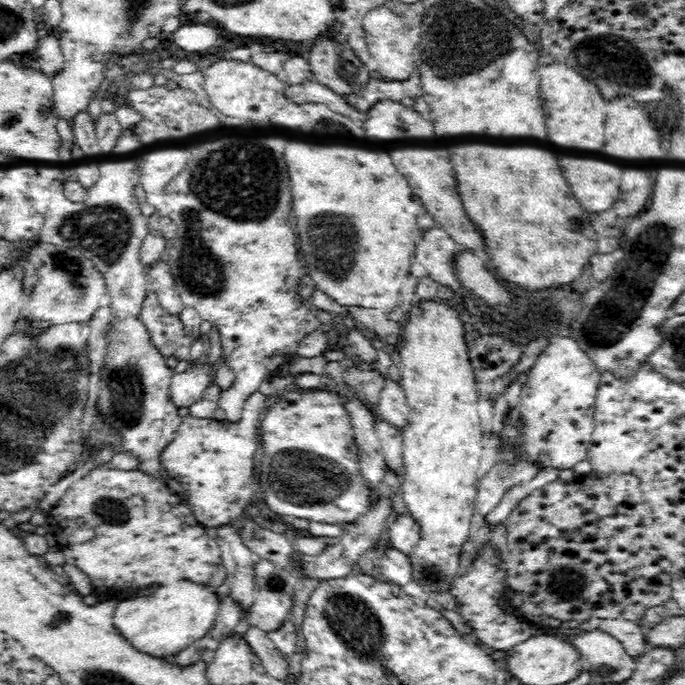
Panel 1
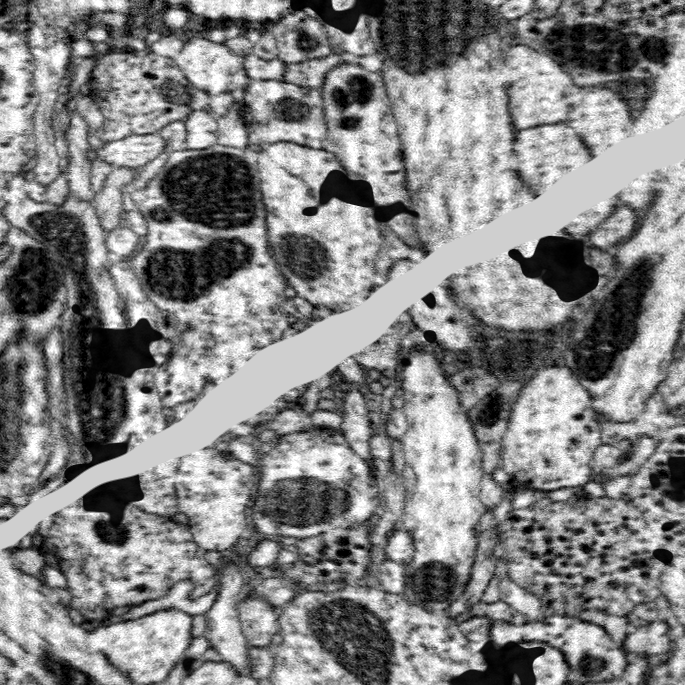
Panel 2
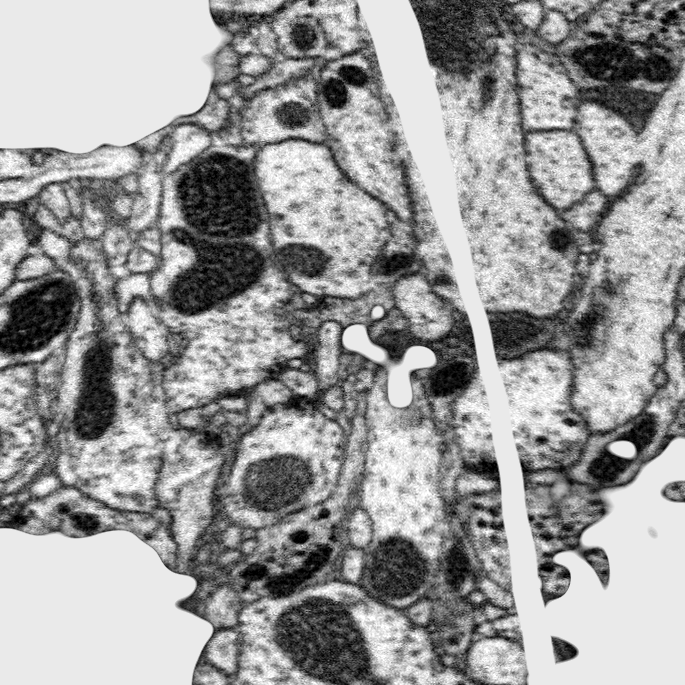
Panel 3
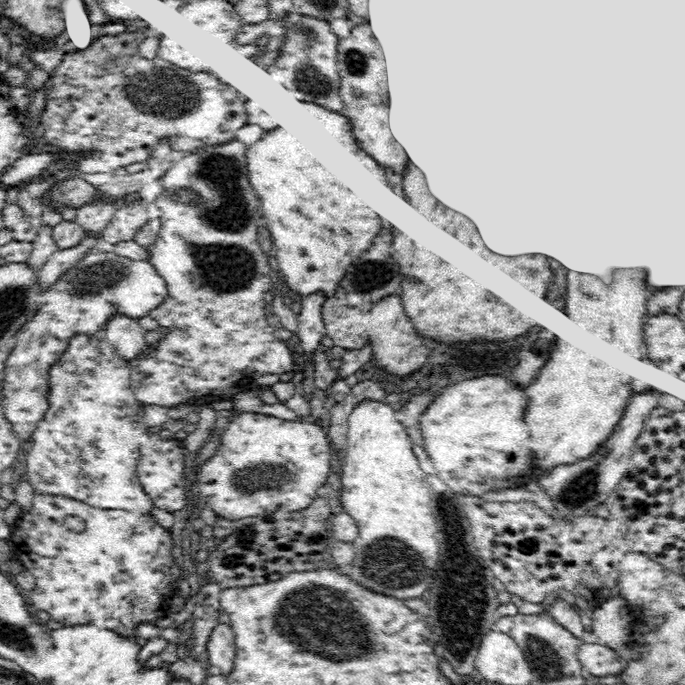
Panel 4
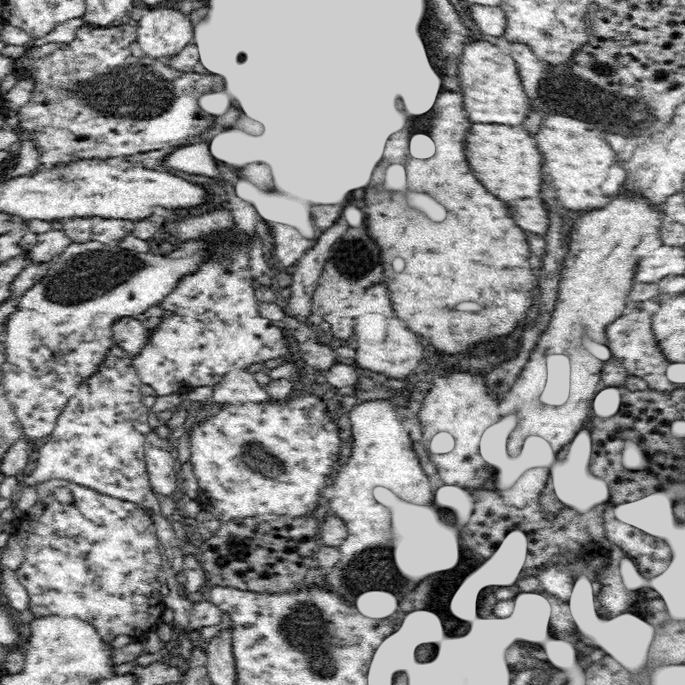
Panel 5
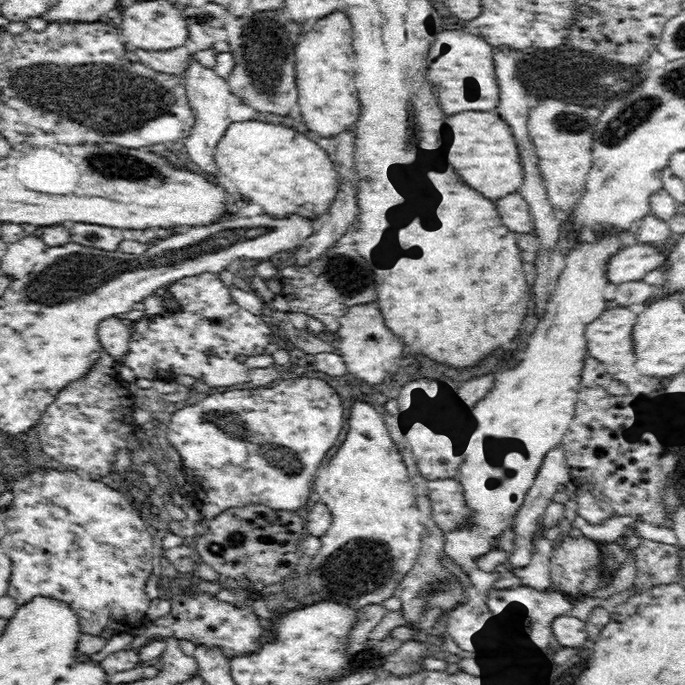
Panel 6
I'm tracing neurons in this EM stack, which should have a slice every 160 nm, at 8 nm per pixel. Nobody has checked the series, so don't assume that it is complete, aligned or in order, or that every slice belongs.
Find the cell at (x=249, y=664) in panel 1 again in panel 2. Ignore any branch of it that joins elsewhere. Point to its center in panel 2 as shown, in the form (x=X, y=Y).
(x=208, y=678)

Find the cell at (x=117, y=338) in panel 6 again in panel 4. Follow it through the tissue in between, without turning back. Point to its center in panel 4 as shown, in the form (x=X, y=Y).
(x=126, y=335)

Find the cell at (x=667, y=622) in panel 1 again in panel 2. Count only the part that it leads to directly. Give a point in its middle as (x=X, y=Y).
(x=651, y=639)

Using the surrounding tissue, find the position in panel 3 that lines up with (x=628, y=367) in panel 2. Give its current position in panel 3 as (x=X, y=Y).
(x=635, y=348)

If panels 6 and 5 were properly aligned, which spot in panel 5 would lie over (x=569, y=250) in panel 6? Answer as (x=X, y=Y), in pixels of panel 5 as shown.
(x=564, y=248)

